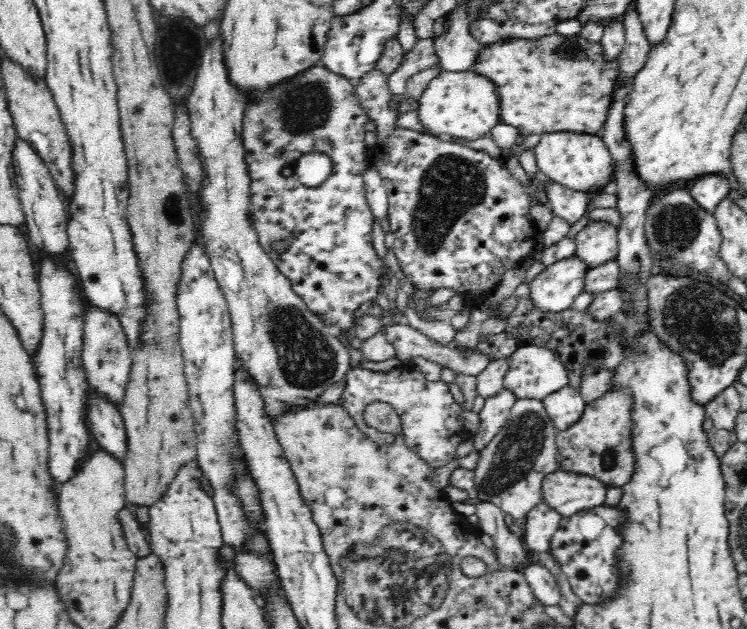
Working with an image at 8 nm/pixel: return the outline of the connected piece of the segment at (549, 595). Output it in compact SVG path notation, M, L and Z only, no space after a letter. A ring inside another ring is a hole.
M532 564L524 568L523 575L531 586L535 598L546 606L558 605L560 602L560 586L550 571L540 565Z

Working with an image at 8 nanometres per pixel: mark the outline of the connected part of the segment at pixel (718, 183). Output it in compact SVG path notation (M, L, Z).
M708 174L699 179L695 179L689 186L689 193L700 208L713 214L722 197L730 192L727 178L722 178L716 174Z

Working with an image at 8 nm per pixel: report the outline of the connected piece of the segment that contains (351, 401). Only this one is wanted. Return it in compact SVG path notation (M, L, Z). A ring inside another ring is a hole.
M407 367L392 372L376 372L364 368L351 368L345 374L345 387L341 394L341 406L355 420L357 427L372 441L379 445L394 445L402 438L404 445L424 460L433 469L442 469L455 459L455 452L464 443L463 424L460 416L464 408L456 403L450 395L448 383L444 381L427 381L422 374L412 372ZM384 403L390 405L402 422L402 432L396 436L381 432L369 426L364 419L364 412L370 404Z

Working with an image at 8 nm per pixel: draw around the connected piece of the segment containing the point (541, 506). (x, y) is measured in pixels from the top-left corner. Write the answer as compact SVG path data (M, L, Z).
M543 500L533 506L523 518L523 545L536 554L550 549L552 536L559 526L561 514L550 508Z

